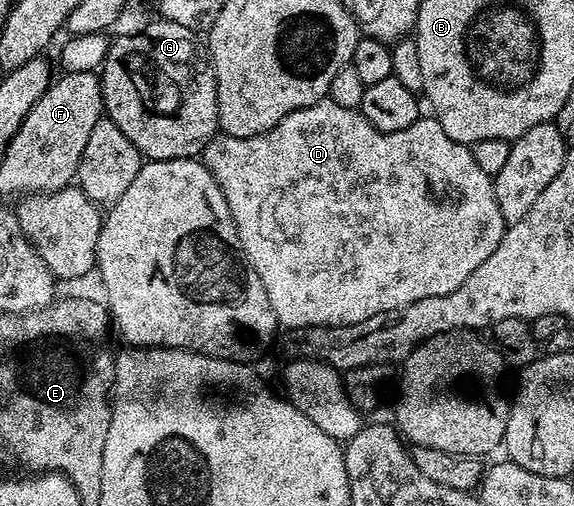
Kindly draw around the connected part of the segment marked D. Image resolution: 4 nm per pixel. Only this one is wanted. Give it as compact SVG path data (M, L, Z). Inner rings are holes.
M329 98L320 103L309 105L305 109L297 109L289 113L272 131L253 137L233 137L216 133L201 152L201 162L211 171L217 181L219 192L229 205L229 213L235 222L239 244L243 246L245 257L261 277L261 285L265 285L265 293L269 293L269 305L273 305L273 313L277 313L280 328L302 329L304 327L340 327L353 325L357 321L365 321L365 317L377 317L377 313L385 313L389 309L397 309L401 305L409 305L413 301L421 301L421 297L437 297L445 293L453 293L457 285L497 249L501 241L505 224L497 209L495 200L495 184L492 176L475 160L470 146L453 141L445 129L434 117L420 117L409 129L400 131L379 131L363 116L362 111L345 109L345 105L337 105Z

